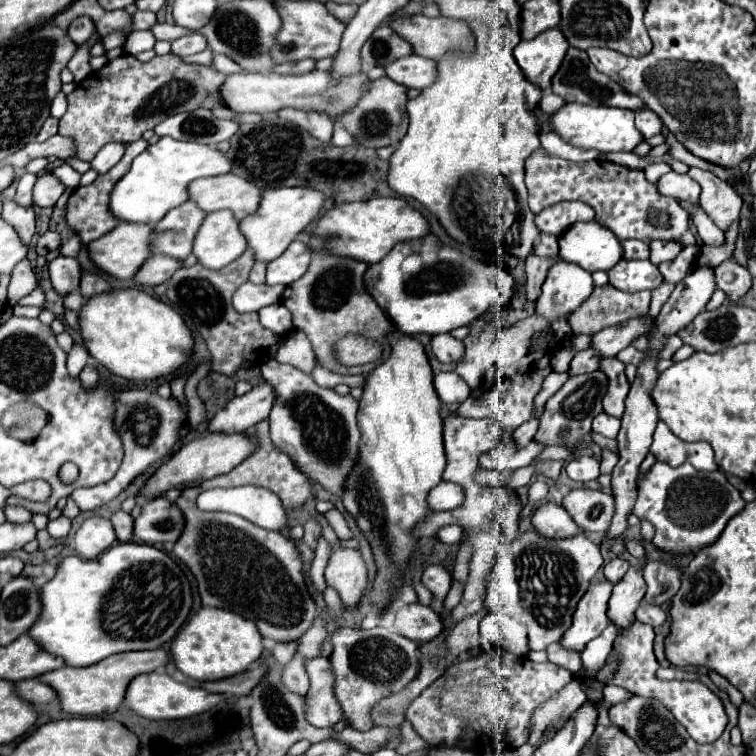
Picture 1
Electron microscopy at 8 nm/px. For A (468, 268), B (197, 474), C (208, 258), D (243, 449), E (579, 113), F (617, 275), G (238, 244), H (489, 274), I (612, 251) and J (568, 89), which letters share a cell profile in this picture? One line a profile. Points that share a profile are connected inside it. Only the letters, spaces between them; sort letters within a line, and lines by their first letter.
A H
B D
C G
E
F
I
J

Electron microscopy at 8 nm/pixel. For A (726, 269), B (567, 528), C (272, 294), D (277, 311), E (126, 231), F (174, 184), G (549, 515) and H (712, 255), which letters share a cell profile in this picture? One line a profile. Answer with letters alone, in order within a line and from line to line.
A
B G
C
D
E
F
H

